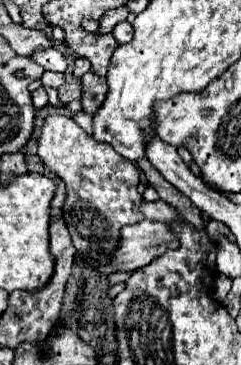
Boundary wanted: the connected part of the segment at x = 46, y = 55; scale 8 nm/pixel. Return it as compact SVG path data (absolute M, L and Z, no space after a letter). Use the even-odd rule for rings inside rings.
M47 47L47 49L37 49L33 51L33 61L37 61L41 67L49 69L49 71L59 71L63 73L67 69L67 61L65 57L55 49L55 47Z

